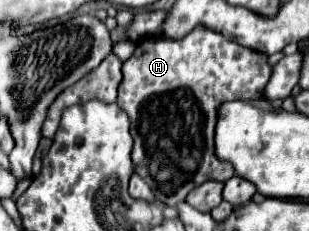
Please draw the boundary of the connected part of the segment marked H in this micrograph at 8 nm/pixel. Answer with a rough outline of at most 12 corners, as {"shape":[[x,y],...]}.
{"shape":[[202,25],[122,67],[134,171],[174,207],[234,167],[222,101],[260,99],[266,55]]}

